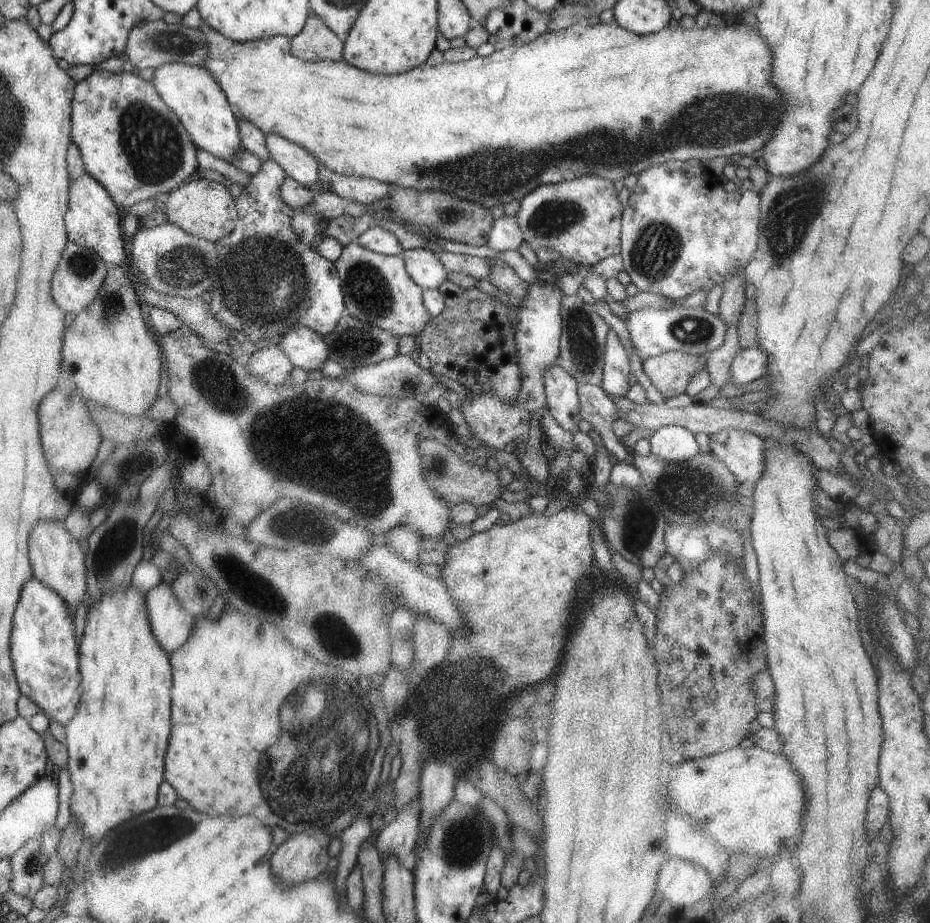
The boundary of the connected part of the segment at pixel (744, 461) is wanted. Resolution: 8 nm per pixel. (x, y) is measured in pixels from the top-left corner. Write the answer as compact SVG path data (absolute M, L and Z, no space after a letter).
M726 428L710 436L709 450L728 466L739 482L759 480L763 470L763 440L753 433Z

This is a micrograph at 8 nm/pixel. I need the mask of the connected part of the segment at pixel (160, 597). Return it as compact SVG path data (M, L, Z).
M164 582L154 586L145 596L152 634L160 648L170 656L188 641L195 618L182 607L173 588Z

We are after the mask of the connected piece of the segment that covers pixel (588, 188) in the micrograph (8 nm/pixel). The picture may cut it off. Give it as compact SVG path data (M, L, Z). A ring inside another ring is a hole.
M585 175L580 179L563 181L560 183L541 185L537 190L528 194L520 202L517 214L517 224L523 235L523 241L532 249L548 248L558 252L564 260L574 264L595 266L606 258L620 253L621 221L624 206L618 199L612 183L593 175Z

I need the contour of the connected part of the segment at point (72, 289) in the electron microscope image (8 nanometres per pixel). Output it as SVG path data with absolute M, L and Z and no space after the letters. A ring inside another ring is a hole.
M69 241L62 252L60 263L51 281L51 292L57 306L65 313L73 312L75 314L87 308L96 299L101 284L104 284L107 266L94 250Z

